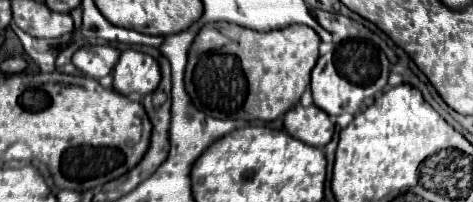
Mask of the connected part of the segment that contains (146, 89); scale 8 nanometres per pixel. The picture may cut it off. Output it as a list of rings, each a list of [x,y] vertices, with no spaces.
[[[124,50],[120,54],[120,60],[114,68],[114,88],[118,92],[122,92],[124,96],[132,94],[132,92],[138,92],[138,94],[152,94],[158,84],[160,84],[160,66],[156,62],[156,58],[152,58],[150,54],[144,54],[144,52],[138,52],[138,50]]]

